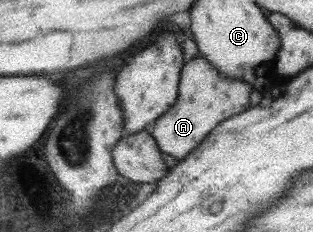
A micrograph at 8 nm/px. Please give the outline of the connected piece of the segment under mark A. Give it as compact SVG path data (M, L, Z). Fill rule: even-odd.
M199 53L192 61L188 61L181 71L176 103L170 107L170 111L165 111L164 115L161 115L147 128L161 153L178 161L191 149L194 149L212 127L216 127L216 123L220 123L222 119L228 119L230 115L246 111L248 97L252 91L252 87L248 83L220 79L216 75L216 71L202 59ZM226 103L230 103L230 105L226 105Z

